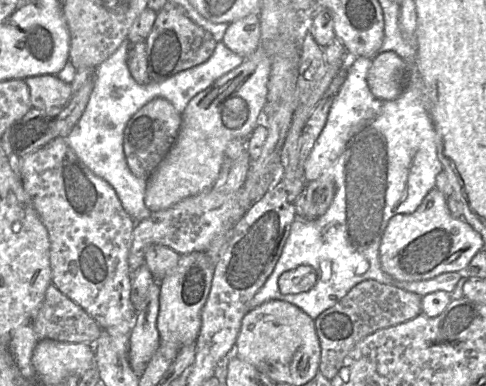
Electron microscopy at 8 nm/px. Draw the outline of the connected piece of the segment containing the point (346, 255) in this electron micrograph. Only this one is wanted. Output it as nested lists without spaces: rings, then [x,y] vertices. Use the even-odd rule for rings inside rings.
[[[352,57],[346,61],[345,80],[331,105],[322,132],[303,163],[303,176],[307,183],[321,176],[333,179],[336,186],[333,201],[317,219],[297,217],[294,220],[282,254],[264,285],[251,300],[250,310],[270,300],[281,300],[297,306],[315,321],[322,312],[334,306],[354,286],[365,280],[375,280],[423,297],[436,291],[451,294],[462,278],[462,273],[447,272],[428,280],[403,282],[391,277],[381,267],[379,248],[389,220],[395,215],[416,211],[425,196],[435,188],[436,177],[443,170],[443,165],[438,159],[433,122],[420,99],[420,91],[414,86],[405,86],[403,93],[395,100],[375,98],[367,84],[371,62],[372,58],[366,57]],[[300,266],[311,266],[315,270],[314,286],[300,293],[282,294],[278,285],[280,276]]]

